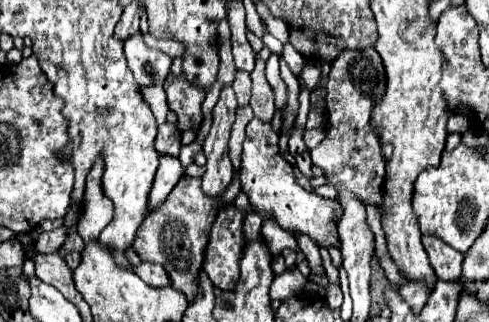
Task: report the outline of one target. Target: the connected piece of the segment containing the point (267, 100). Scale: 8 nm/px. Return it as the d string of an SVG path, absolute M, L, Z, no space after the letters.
M256 57L256 69L252 71L252 97L250 97L250 107L254 115L262 121L272 121L274 117L274 95L270 85L264 81L264 65L266 61Z

